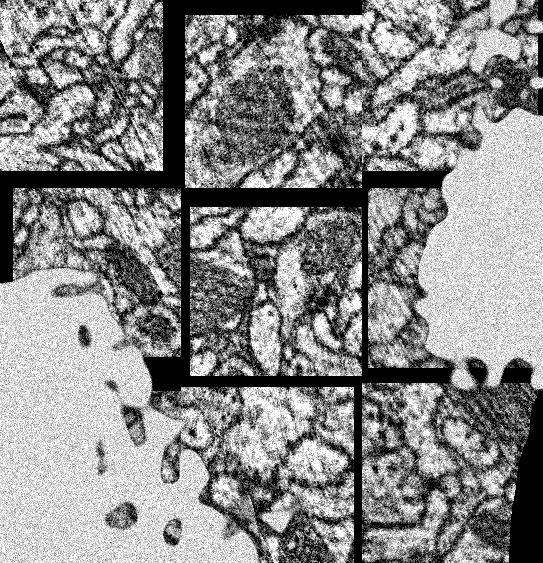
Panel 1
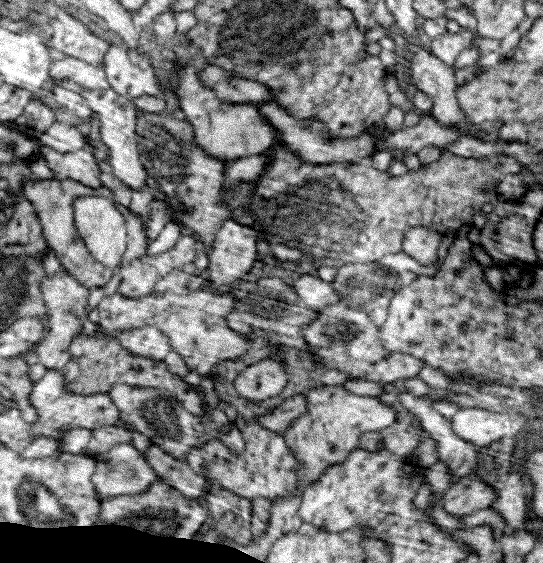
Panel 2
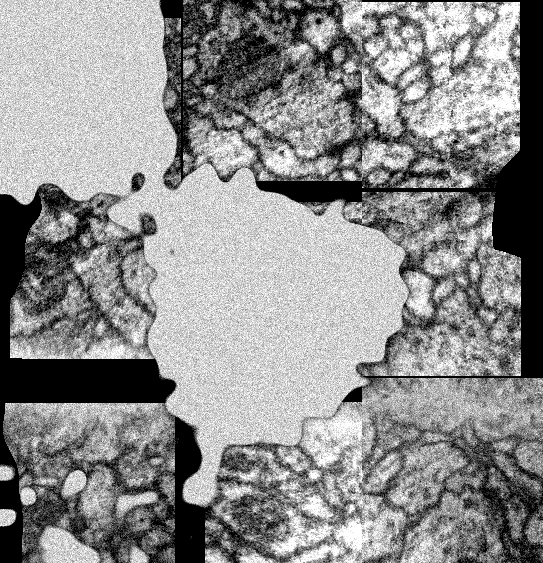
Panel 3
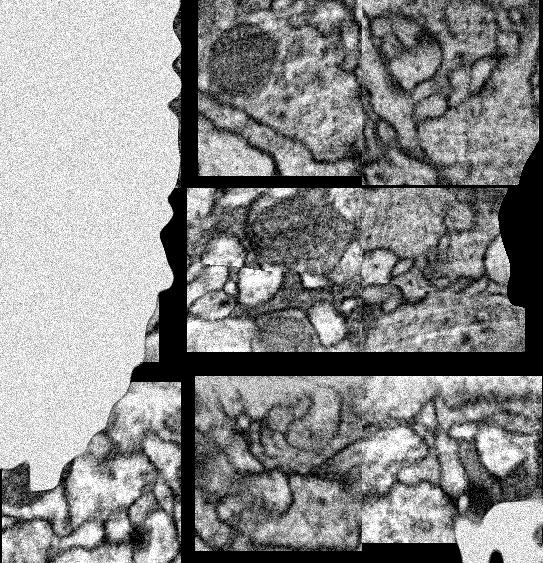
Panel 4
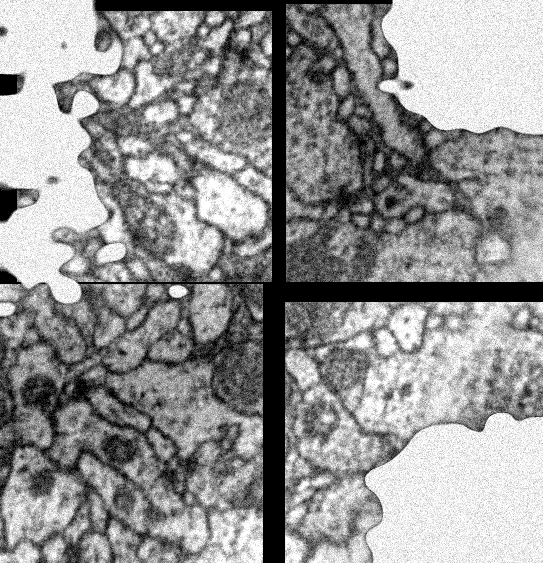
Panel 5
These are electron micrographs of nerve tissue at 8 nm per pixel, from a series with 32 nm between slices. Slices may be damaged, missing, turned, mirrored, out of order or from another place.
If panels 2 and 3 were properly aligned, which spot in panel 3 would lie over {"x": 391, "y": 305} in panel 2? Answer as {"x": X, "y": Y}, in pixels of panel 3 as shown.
{"x": 391, "y": 356}

